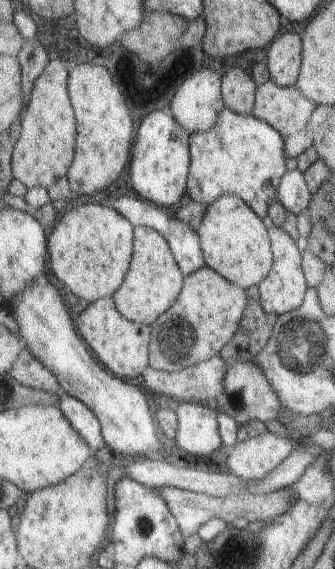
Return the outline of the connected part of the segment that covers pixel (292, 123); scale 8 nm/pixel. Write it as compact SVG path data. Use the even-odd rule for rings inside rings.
M276 80L269 81L260 86L258 92L258 101L254 115L266 119L274 127L277 127L286 137L288 141L288 155L290 157L299 158L305 154L312 146L315 145L315 139L310 131L310 123L316 111L318 111L319 103L310 99L299 85L284 87Z

